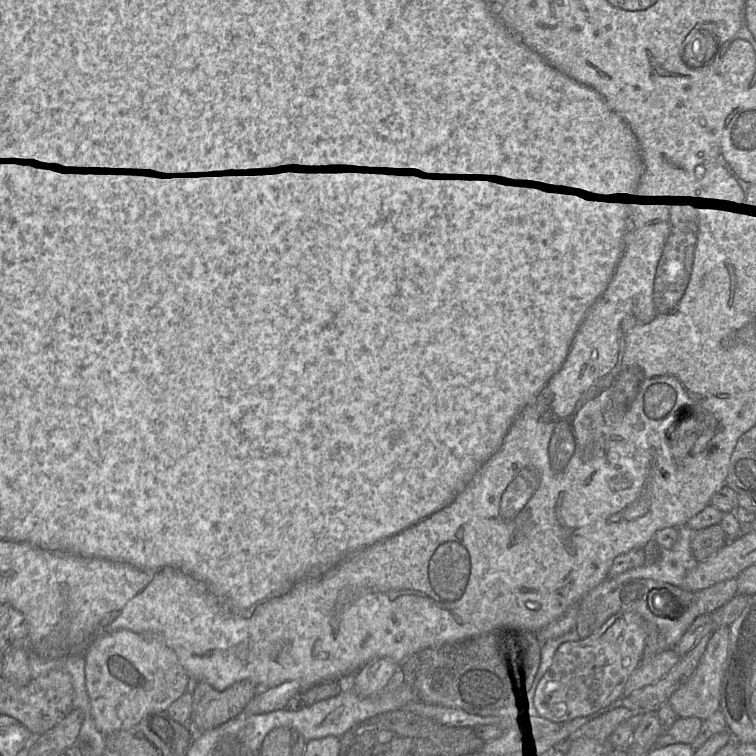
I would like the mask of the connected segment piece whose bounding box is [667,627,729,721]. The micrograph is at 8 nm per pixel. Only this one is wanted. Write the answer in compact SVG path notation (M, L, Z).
M729 627L716 629L710 635L707 647L694 672L667 700L677 718L696 717L704 721L719 710L720 688L727 657L728 640Z

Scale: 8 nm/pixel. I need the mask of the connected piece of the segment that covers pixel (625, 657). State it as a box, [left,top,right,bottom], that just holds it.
[536,612,647,722]

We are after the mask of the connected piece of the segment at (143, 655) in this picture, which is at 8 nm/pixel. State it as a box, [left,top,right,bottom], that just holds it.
[81,630,189,736]

